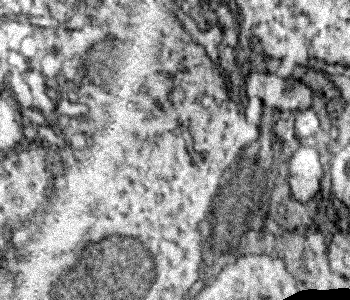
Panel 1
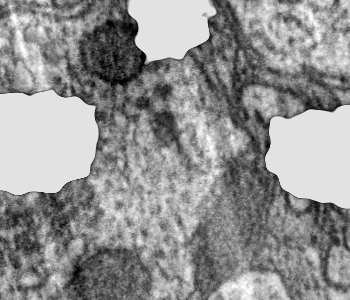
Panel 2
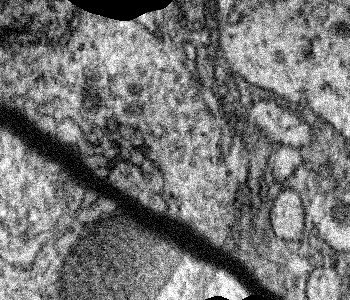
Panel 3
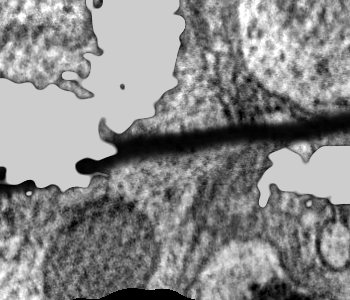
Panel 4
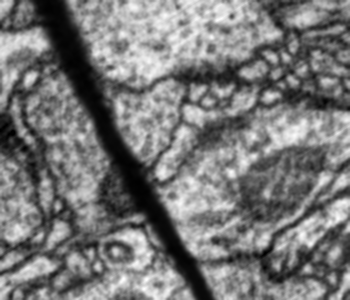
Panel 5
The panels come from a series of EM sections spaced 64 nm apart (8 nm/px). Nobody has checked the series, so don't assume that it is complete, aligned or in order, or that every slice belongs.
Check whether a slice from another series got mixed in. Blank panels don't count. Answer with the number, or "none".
5

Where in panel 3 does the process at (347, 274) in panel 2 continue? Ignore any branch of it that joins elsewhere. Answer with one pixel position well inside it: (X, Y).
(323, 285)

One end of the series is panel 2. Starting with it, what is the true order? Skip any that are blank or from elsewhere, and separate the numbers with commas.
2, 1, 4, 3

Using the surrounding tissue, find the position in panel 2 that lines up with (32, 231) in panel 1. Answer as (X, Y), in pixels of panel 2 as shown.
(32, 218)

